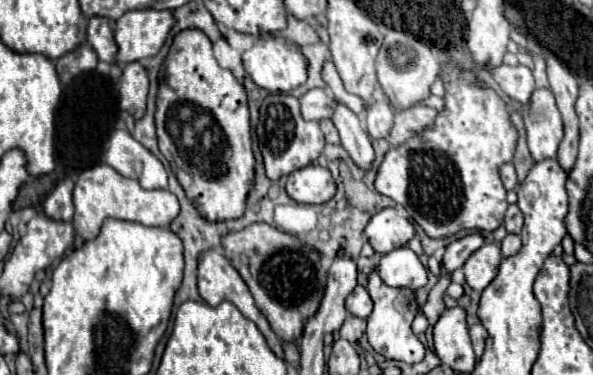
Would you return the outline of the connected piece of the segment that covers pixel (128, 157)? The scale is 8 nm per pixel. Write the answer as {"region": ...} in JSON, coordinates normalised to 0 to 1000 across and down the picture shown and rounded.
{"region":[[[209,344],[185,360],[175,429],[202,467],[229,477],[243,504],[283,504],[283,467],[270,424]]]}

